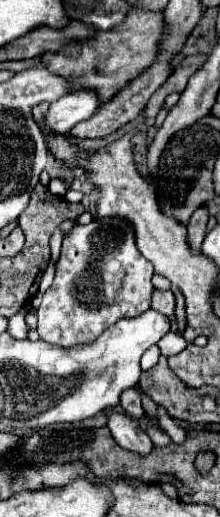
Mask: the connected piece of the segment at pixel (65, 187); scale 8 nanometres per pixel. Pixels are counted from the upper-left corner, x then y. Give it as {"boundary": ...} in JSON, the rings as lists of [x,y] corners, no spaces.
{"boundary":[[[51,177],[51,181],[49,181],[49,191],[51,191],[53,195],[63,197],[69,189],[71,189],[71,185],[69,185],[63,177]]]}

